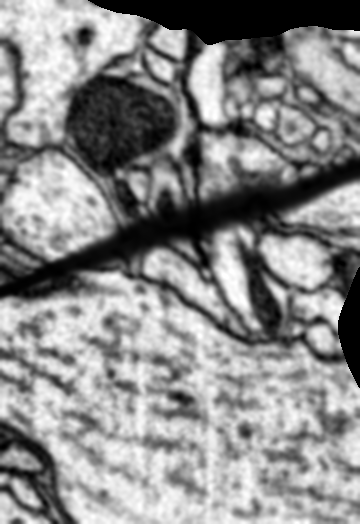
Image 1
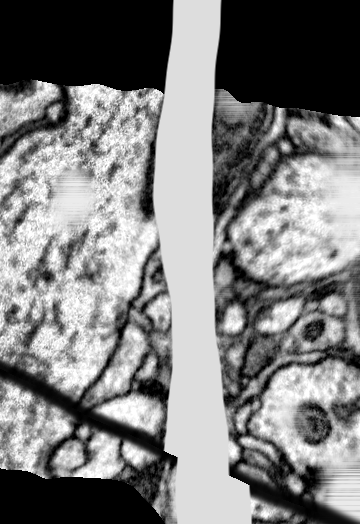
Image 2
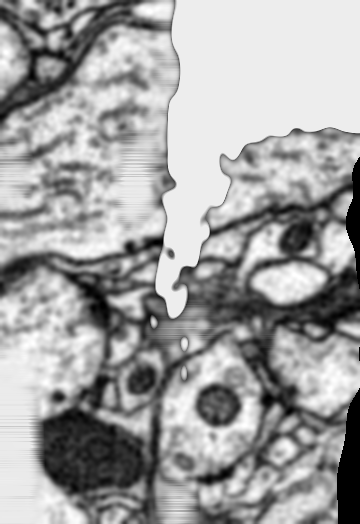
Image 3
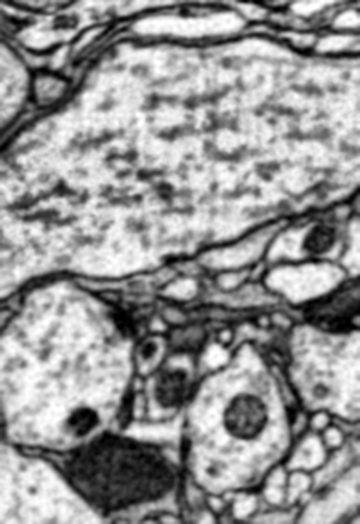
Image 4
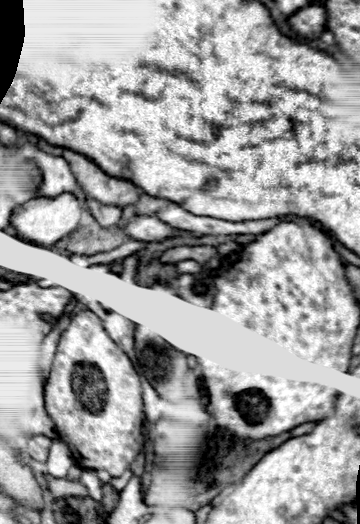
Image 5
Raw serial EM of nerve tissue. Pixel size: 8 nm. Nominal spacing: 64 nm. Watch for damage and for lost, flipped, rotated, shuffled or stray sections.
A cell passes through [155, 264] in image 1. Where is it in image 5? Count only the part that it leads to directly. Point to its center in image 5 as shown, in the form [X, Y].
[95, 183]

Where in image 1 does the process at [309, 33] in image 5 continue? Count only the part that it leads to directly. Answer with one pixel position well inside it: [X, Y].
[18, 456]

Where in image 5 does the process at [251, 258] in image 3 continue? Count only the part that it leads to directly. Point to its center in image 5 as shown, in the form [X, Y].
[30, 172]

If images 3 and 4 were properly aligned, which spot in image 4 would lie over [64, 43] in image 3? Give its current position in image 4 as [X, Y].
[67, 62]

